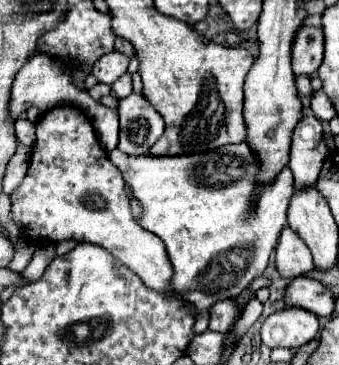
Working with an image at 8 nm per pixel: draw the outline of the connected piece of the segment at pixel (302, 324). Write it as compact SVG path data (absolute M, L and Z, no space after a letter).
M289 308L289 310L279 310L265 320L265 324L261 328L261 340L265 346L269 346L271 349L277 348L277 346L297 348L297 346L311 342L317 336L317 332L319 332L319 322L317 322L315 314L305 312L301 308Z

